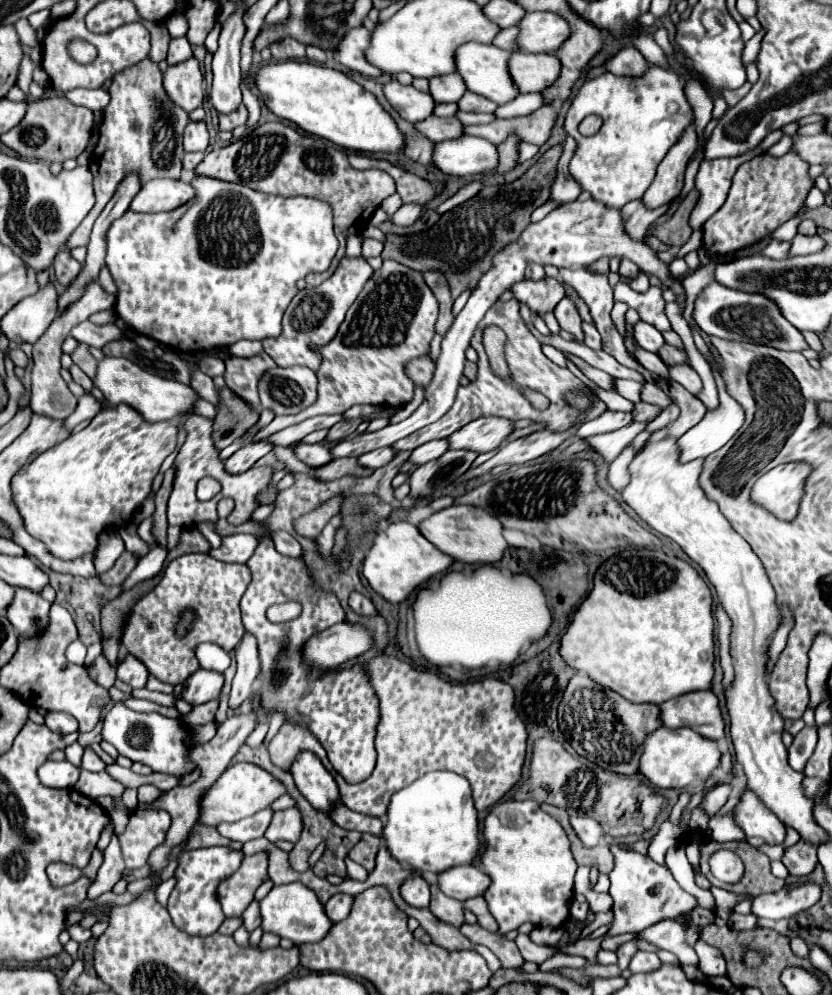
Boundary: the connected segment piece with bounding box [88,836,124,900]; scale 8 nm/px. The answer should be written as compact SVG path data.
M112 836L110 844L104 850L104 862L98 870L98 878L96 882L88 888L88 898L94 900L100 894L112 890L112 886L120 880L120 874L124 870L124 862L122 862L122 854L120 854L120 846L118 846L118 838Z

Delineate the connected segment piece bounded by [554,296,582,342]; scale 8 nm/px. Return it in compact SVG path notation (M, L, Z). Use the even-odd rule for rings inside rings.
M564 296L560 304L554 308L554 316L560 322L562 330L568 330L570 334L576 336L576 342L582 342L582 320L578 316L576 304L570 300L570 296Z

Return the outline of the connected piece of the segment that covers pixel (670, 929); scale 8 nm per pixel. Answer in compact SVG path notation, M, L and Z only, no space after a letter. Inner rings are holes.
M660 920L660 924L654 924L652 928L644 928L644 932L640 932L638 936L656 944L658 948L666 948L674 952L680 964L698 964L696 952L684 940L685 929L682 929L684 927L673 920Z

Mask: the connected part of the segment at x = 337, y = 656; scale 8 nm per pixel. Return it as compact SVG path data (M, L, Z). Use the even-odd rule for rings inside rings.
M334 624L304 642L304 664L310 668L336 668L372 648L372 636L358 624Z

